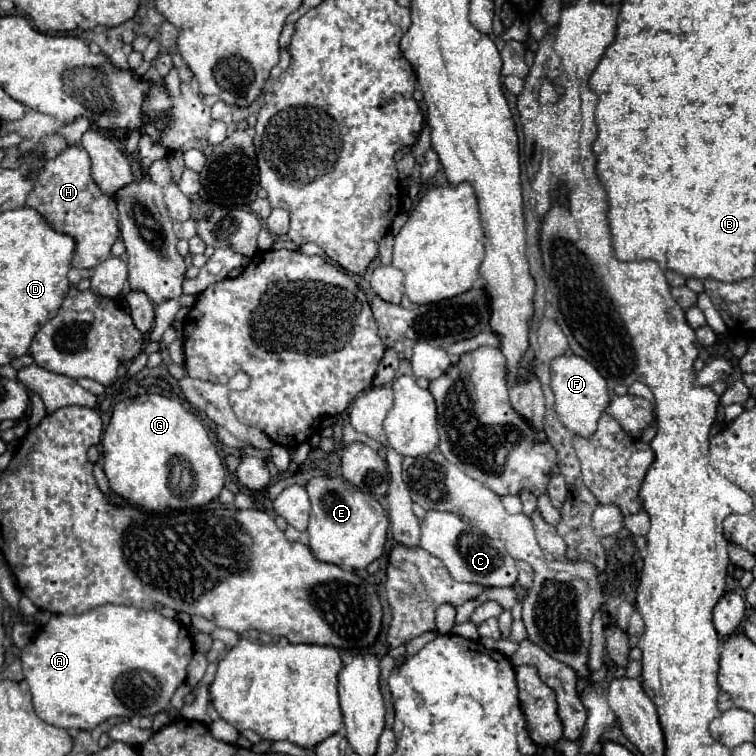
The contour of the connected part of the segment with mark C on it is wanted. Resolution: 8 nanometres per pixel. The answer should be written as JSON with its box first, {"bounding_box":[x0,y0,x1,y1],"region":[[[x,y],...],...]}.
{"bounding_box":[420,510,518,588],"region":[[[428,510],[422,520],[422,538],[420,546],[440,558],[444,566],[450,570],[454,580],[460,582],[478,582],[490,588],[498,586],[514,586],[518,578],[516,560],[508,554],[506,544],[502,540],[492,540],[484,536],[478,528],[472,528],[464,524],[456,514],[452,512],[440,512],[440,510]]]}

